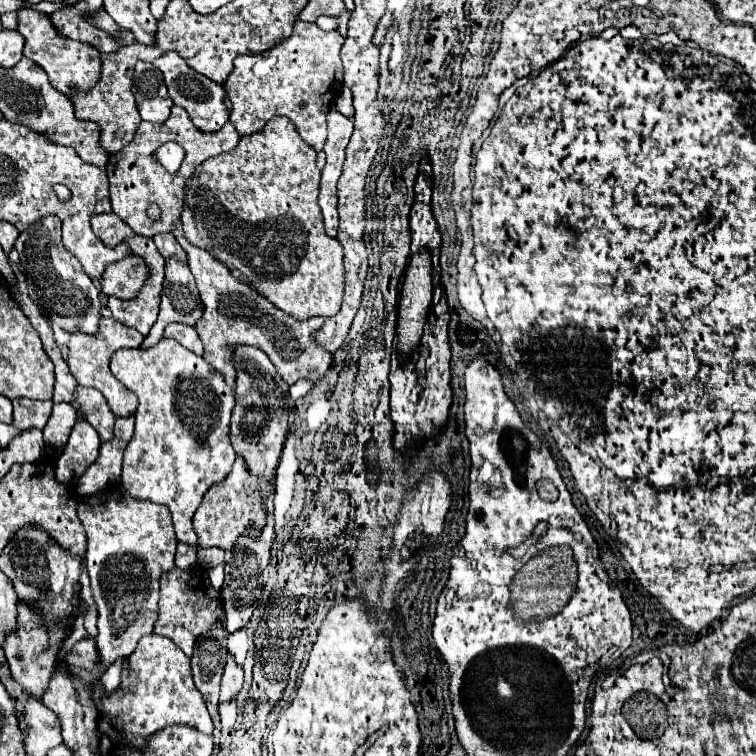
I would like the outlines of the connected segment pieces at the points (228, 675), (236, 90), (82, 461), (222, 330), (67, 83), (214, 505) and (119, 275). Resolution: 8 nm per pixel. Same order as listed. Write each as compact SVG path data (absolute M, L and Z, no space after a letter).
M233 655L227 657L225 671L223 671L223 681L221 681L221 701L223 697L229 699L229 695L237 695L237 691L243 687L243 667L239 667L233 659Z
M297 21L293 35L261 55L239 55L235 69L225 81L233 103L229 121L239 135L251 135L265 127L275 115L289 117L301 139L315 151L323 151L327 139L325 115L343 87L343 65L339 51L345 39L337 31L323 31L315 23Z
M77 421L75 427L73 427L73 433L69 437L69 443L67 443L67 447L63 451L63 455L55 463L55 479L59 483L75 483L75 477L77 475L81 477L87 471L87 467L97 459L99 445L101 445L101 441L99 441L97 431L87 421Z
M181 221L173 225L171 233L175 235L179 245L187 253L187 265L197 281L201 301L205 305L203 319L195 327L205 345L203 359L213 369L223 373L229 387L235 387L235 369L231 361L231 353L235 345L253 345L265 351L271 363L275 365L277 373L283 377L287 385L293 385L299 379L309 379L317 383L325 375L325 371L333 365L333 355L321 345L315 345L311 337L315 331L323 327L323 321L325 321L323 317L311 317L307 321L297 321L289 317L287 313L275 309L275 305L271 305L271 301L267 301L263 295L259 295L255 287L235 279L231 271L211 253L191 245L187 237L183 237Z
M19 9L17 13L19 13L19 33L25 37L23 55L35 61L39 67L43 67L55 89L71 97L75 91L89 91L97 83L101 71L101 61L99 61L101 53L95 47L59 37L59 33L55 33L55 27L49 21L49 15L45 13L33 9Z
M237 455L231 477L223 479L221 483L215 483L207 495L203 497L203 503L199 505L195 517L193 517L193 529L199 537L199 547L219 547L225 551L231 551L241 535L249 535L251 539L257 539L261 535L261 529L267 521L267 509L265 499L275 491L275 477L257 477L251 475L247 469L247 463L243 457Z
M127 255L125 259L107 265L101 275L101 291L107 297L113 295L119 299L133 299L145 281L147 265L139 257Z

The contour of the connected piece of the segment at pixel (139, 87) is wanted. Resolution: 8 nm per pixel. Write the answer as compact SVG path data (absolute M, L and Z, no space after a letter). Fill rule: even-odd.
M137 63L133 75L133 95L143 121L163 123L169 117L173 101L167 93L161 71L153 63Z

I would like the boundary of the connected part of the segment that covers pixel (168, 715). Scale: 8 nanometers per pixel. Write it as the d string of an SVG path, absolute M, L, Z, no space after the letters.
M147 635L137 643L137 651L125 661L121 671L121 685L113 693L105 693L103 687L91 687L93 703L99 711L98 730L118 748L118 737L137 749L147 747L147 739L171 723L183 723L197 731L211 735L213 723L205 707L201 693L191 677L191 663L185 653L179 653L167 637Z

